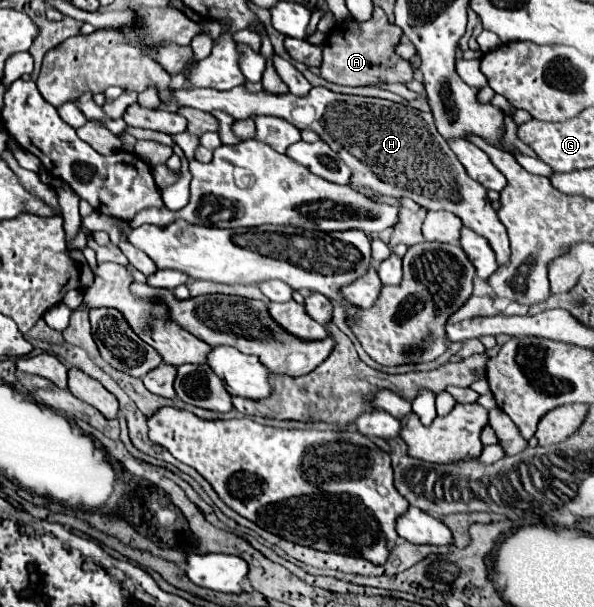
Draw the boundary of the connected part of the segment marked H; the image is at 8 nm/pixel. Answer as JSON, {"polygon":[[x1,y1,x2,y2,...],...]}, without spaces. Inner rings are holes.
{"polygon":[[236,86,228,92,218,92,212,88,180,88,166,104,162,102,156,110,176,112,180,108,196,108,204,112,222,110,236,120,250,118,252,114,266,114,284,118,298,130,314,130,352,168,354,186,368,186,388,198,406,196,426,210,452,212,462,220,464,226,472,228,490,242,498,264,506,264,510,258,506,228,492,208,486,188,470,180,448,142,438,134,432,112,420,112,416,108,380,98,334,94,320,86,312,88,308,96,302,98,294,94,252,94,244,86]]}

